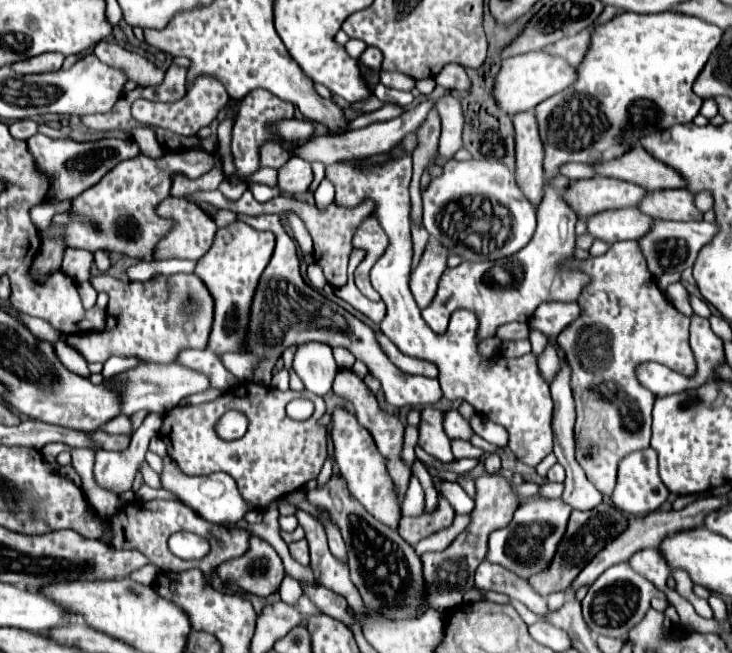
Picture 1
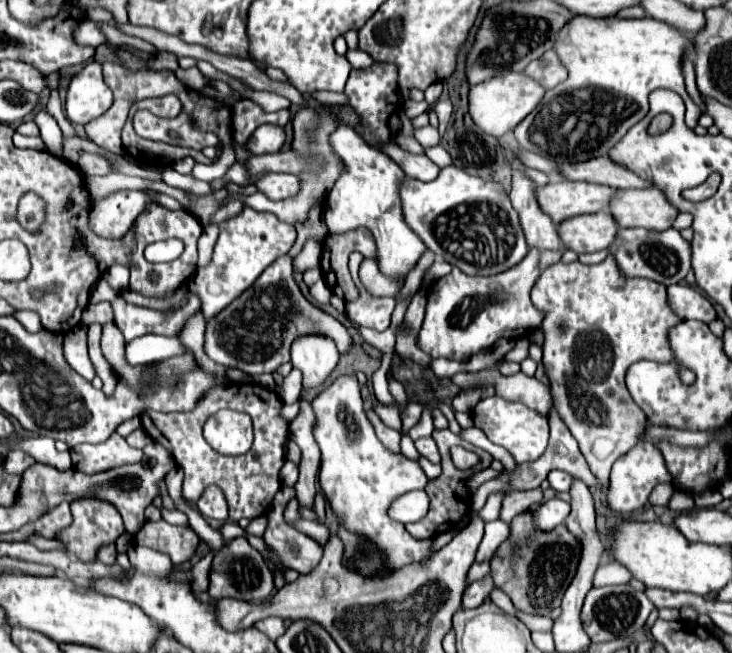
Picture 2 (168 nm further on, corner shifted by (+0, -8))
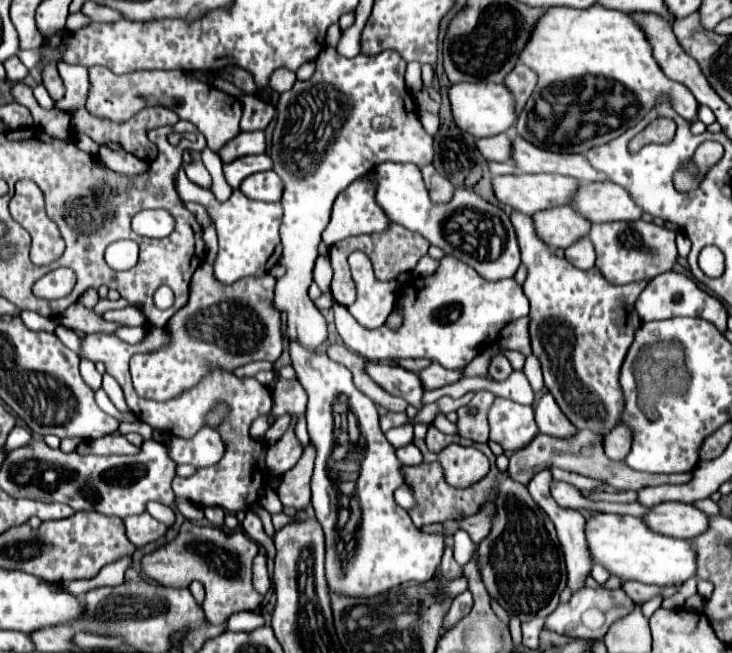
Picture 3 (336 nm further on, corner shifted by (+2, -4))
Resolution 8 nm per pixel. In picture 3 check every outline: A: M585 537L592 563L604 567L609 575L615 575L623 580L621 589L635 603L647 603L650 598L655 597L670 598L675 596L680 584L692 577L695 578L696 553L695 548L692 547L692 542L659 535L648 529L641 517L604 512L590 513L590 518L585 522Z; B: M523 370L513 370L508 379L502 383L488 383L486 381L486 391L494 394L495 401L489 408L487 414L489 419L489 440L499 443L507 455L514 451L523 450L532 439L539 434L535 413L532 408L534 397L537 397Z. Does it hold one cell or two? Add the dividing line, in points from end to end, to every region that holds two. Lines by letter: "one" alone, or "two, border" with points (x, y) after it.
A: two, border (623, 581), (632, 579), (657, 586), (675, 585), (677, 587)
B: two, border (495, 398), (498, 396), (510, 398), (521, 404), (531, 406)

